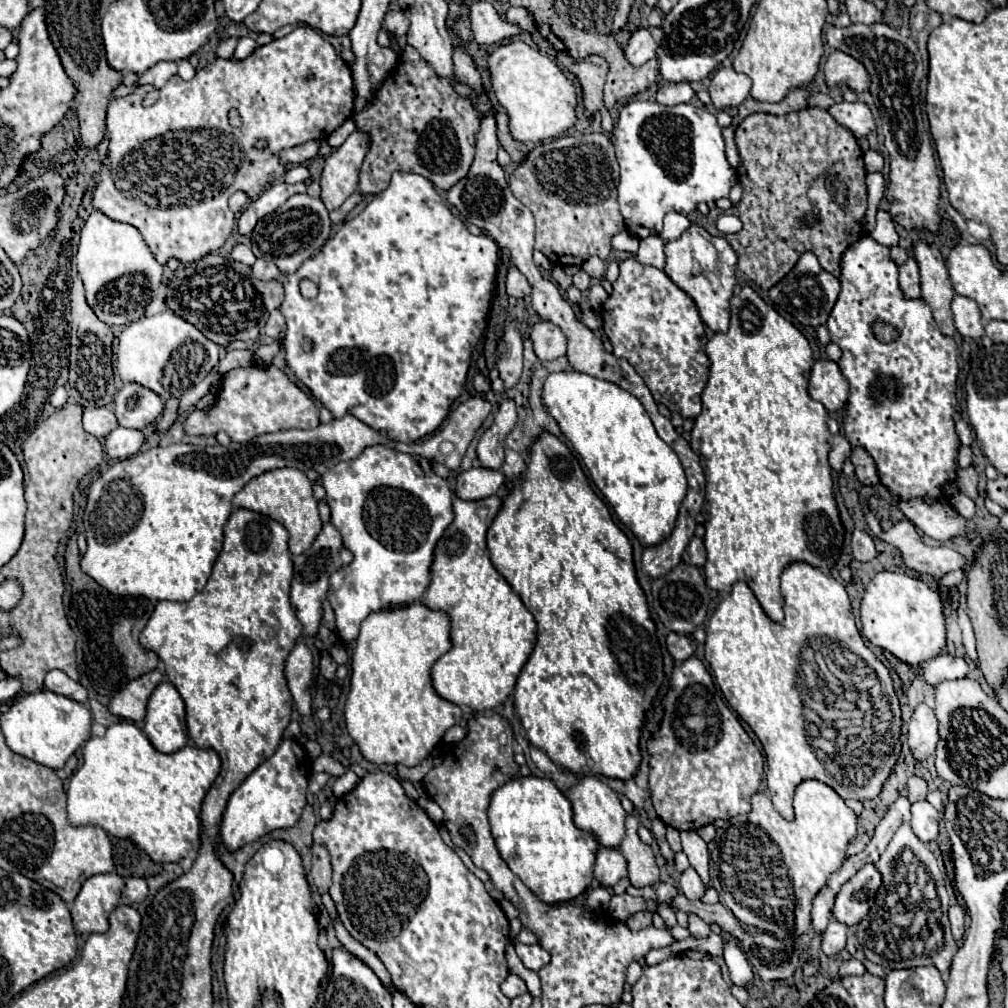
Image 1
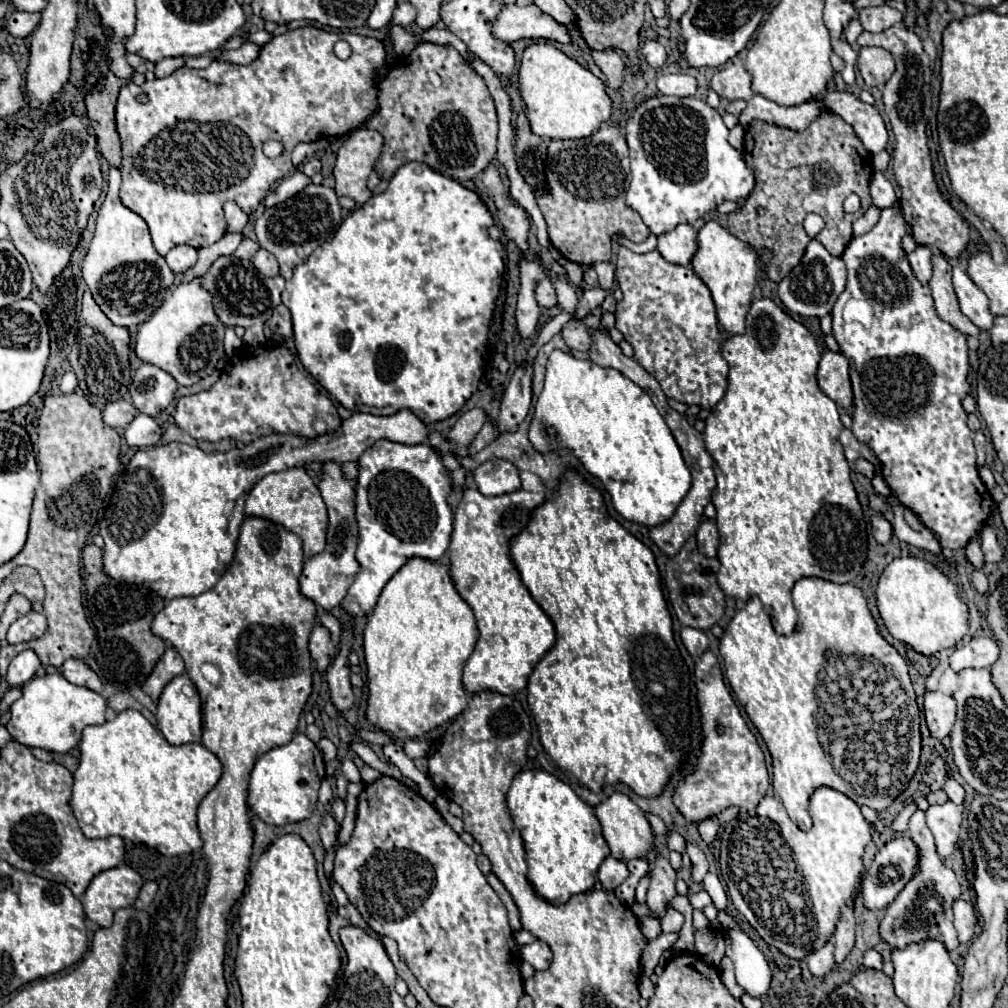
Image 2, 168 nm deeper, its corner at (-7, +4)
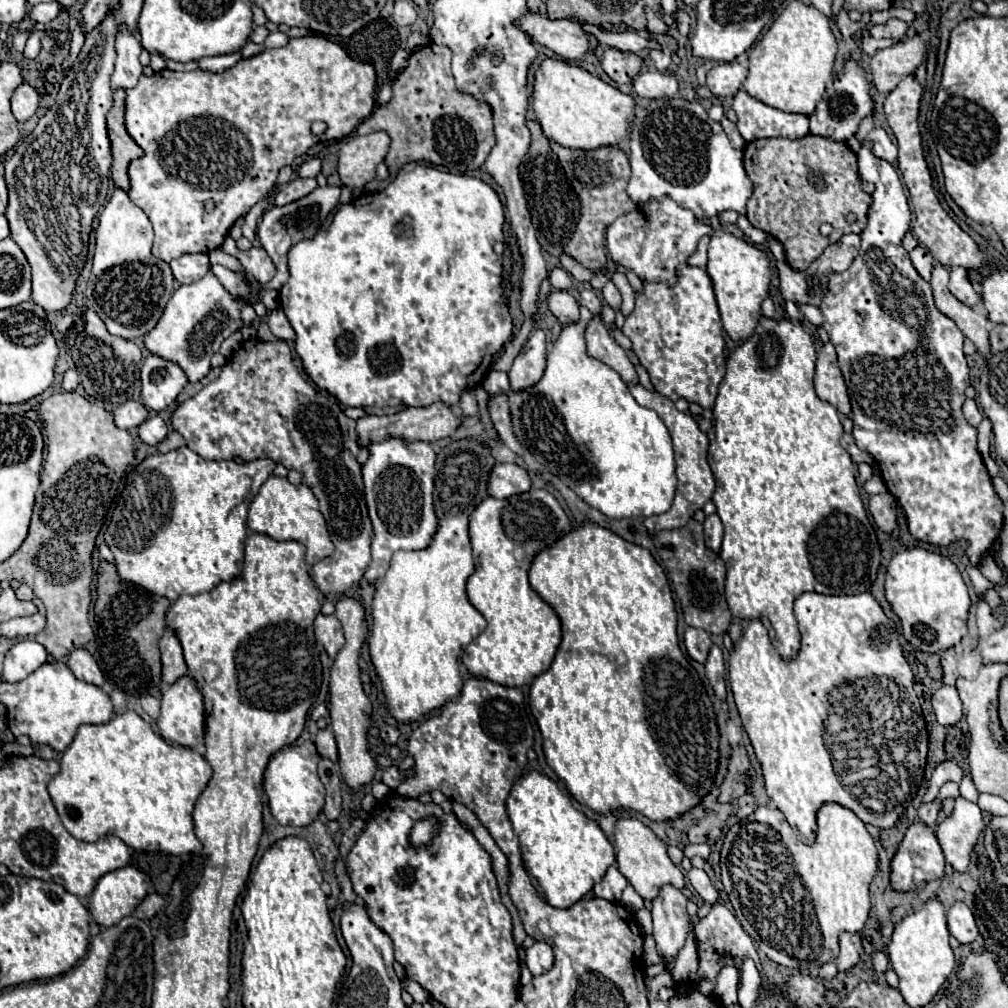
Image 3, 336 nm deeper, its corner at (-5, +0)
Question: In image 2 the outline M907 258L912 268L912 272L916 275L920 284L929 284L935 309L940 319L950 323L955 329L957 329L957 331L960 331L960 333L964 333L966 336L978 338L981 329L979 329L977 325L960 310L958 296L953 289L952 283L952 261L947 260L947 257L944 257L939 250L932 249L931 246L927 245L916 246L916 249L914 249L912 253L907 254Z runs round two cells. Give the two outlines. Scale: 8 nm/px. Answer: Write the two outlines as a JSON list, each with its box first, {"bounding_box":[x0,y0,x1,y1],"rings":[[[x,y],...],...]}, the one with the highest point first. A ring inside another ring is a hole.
[{"bounding_box":[907,245,934,284],"rings":[[[918,245],[912,253],[907,254],[912,272],[920,281],[920,284],[929,284],[933,274],[933,263],[931,261],[934,249],[927,245]]]},{"bounding_box":[929,249,981,338],"rings":[[[934,249],[931,261],[933,274],[929,281],[929,287],[937,315],[954,326],[960,333],[978,338],[981,329],[960,310],[958,296],[952,283],[952,261],[947,260],[947,257],[944,257],[937,249]]]}]

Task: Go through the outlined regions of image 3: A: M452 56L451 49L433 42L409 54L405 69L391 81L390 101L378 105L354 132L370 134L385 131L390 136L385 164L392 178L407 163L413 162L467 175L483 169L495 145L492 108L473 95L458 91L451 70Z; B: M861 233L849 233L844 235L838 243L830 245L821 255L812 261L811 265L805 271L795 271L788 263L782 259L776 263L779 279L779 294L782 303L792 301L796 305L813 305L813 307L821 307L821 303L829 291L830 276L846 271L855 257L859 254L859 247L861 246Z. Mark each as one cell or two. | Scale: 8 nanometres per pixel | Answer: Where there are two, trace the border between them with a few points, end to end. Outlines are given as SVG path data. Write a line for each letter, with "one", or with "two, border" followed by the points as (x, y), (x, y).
A: one
B: one

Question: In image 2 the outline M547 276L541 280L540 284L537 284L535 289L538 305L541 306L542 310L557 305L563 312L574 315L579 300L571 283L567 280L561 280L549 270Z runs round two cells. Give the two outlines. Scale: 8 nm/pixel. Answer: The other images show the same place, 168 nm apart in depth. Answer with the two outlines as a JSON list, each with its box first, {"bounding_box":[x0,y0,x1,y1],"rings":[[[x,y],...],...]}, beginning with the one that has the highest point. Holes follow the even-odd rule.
[{"bounding_box":[547,270,579,315],"rings":[[[549,270],[547,271],[547,276],[552,281],[553,287],[555,287],[558,307],[561,308],[563,312],[574,315],[579,300],[577,299],[577,294],[575,293],[571,283],[567,280],[561,280],[553,275]]]},{"bounding_box":[535,277,558,310],"rings":[[[549,277],[541,280],[540,284],[537,284],[535,289],[535,296],[538,305],[541,306],[542,310],[550,309],[551,307],[558,306],[558,299],[556,296],[555,287],[553,287],[552,281]]]}]

